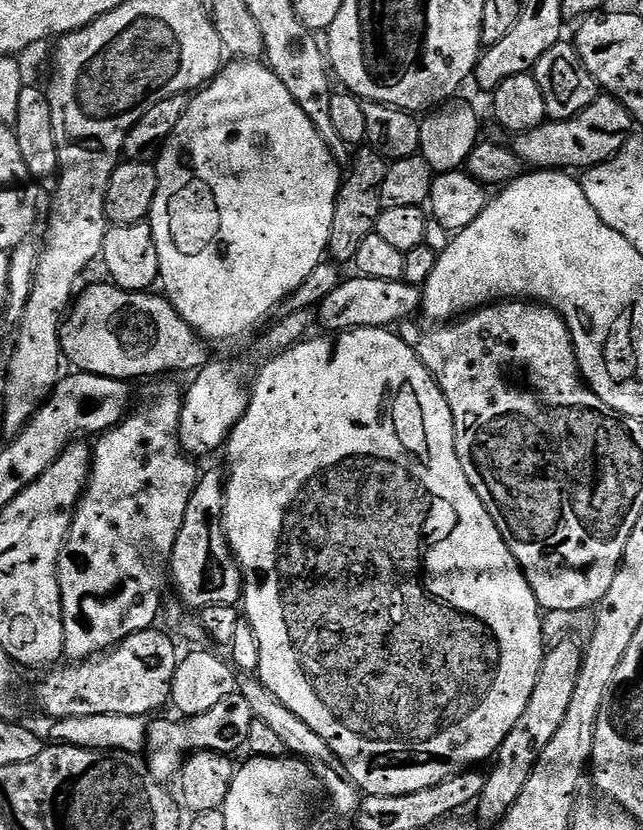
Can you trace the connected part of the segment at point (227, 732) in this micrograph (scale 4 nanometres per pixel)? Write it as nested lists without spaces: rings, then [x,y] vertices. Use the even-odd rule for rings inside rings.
[[[233,694],[222,698],[218,706],[206,710],[206,714],[198,714],[176,720],[153,719],[148,724],[148,743],[146,745],[146,763],[148,771],[155,780],[168,782],[175,777],[184,765],[186,757],[195,752],[223,752],[236,754],[248,742],[250,726],[254,719],[250,704],[243,694]]]

